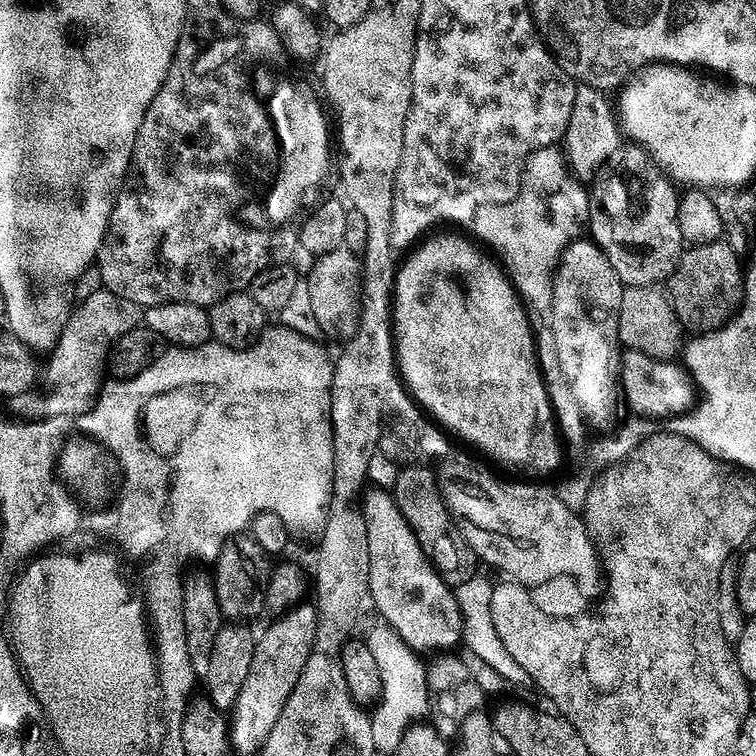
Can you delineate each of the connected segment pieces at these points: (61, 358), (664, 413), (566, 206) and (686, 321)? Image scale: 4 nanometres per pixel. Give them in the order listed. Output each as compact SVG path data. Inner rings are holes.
M107 290L99 291L90 293L81 304L79 301L73 307L58 342L47 357L48 368L46 364L42 372L43 379L48 379L44 396L32 394L23 401L28 411L25 413L31 417L82 414L99 393L100 375L105 375L108 352L113 342L141 323L142 309L139 304Z
M628 350L623 353L618 369L618 388L622 396L624 392L624 400L632 411L629 413L653 421L667 421L673 416L682 416L694 404L694 385L679 363L655 360L641 352Z
M553 146L532 153L524 167L519 194L508 204L482 206L474 214L470 229L481 245L489 244L493 248L491 251L498 257L521 301L533 313L548 314L552 310L552 278L560 256L581 235L580 227L583 229L587 223L588 192L572 179L561 149Z
M723 239L697 244L680 253L680 260L666 281L666 295L672 303L681 329L692 334L723 328L736 315L744 299L741 257ZM668 287L668 288L667 288Z

